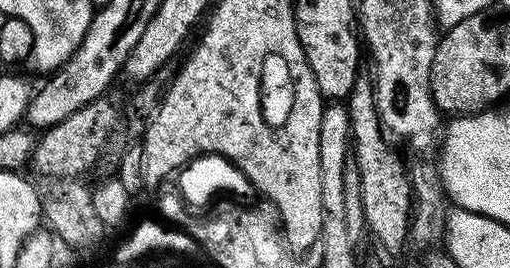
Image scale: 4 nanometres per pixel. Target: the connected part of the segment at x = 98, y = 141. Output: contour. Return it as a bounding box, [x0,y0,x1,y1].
[32,97,120,178]

